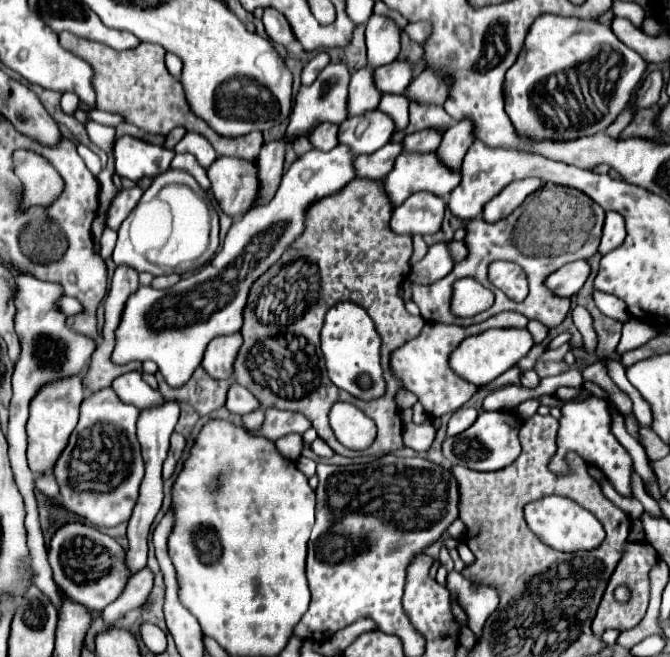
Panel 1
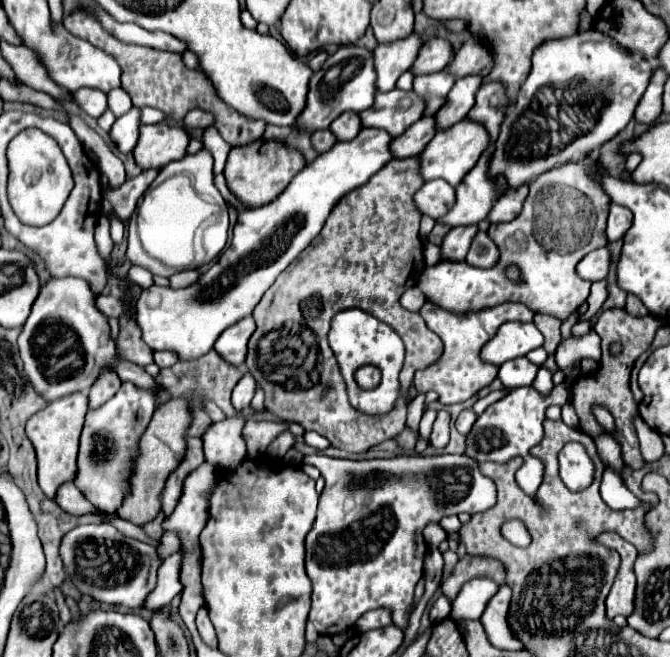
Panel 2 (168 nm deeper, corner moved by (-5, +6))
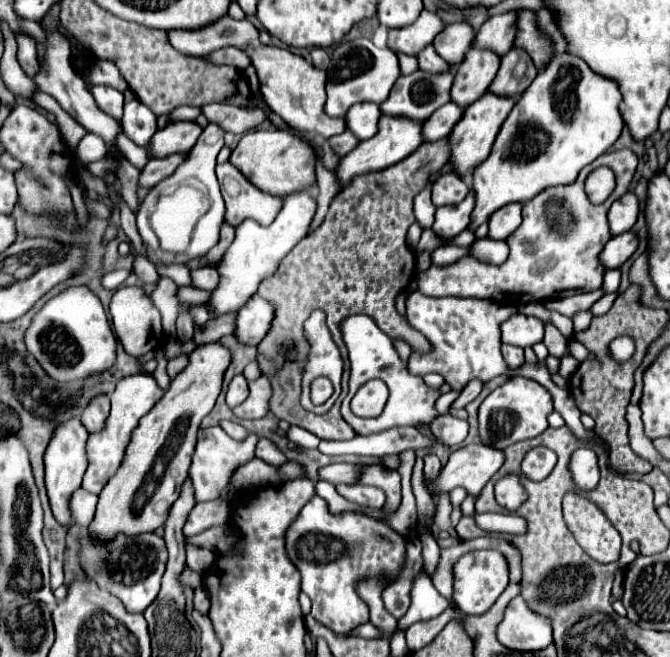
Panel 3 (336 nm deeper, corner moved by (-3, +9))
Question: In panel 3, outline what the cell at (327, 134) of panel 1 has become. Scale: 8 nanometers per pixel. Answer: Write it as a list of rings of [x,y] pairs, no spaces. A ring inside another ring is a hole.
[[[356,103],[348,113],[348,129],[356,133],[360,141],[374,137],[378,133],[378,119],[380,119],[380,105],[378,103]]]

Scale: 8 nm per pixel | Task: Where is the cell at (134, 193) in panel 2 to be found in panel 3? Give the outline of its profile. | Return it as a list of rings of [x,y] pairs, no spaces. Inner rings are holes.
[[[174,153],[170,157],[164,159],[156,159],[152,157],[148,161],[148,165],[144,167],[144,171],[140,173],[140,187],[154,187],[158,185],[162,179],[166,179],[168,175],[174,173],[174,169],[188,157],[188,153]]]

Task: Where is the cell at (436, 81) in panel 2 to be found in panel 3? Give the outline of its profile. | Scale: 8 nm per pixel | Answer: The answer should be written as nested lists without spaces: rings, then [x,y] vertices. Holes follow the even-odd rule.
[[[428,45],[426,49],[422,49],[422,51],[416,55],[416,59],[418,59],[420,69],[430,71],[430,73],[436,73],[436,71],[440,71],[440,69],[448,69],[448,63],[436,53],[434,45]]]

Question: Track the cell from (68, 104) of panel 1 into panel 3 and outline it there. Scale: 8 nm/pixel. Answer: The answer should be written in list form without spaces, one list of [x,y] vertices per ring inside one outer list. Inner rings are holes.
[[[94,85],[90,89],[96,97],[96,103],[100,105],[100,109],[104,109],[104,113],[122,119],[122,105],[124,105],[124,95],[112,87],[106,85]]]

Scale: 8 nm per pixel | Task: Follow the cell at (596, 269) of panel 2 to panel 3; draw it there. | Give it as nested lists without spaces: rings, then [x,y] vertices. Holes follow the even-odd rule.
[[[626,231],[622,235],[612,237],[606,243],[604,251],[600,253],[600,261],[604,263],[606,269],[614,269],[614,267],[620,267],[636,249],[638,249],[638,237],[636,237],[636,233]]]

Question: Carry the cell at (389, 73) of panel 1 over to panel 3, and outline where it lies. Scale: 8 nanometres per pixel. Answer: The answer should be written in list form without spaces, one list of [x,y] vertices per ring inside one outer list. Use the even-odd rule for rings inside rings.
[[[460,21],[460,23],[446,25],[444,31],[436,37],[434,45],[440,57],[444,57],[444,61],[454,65],[464,59],[466,51],[474,43],[474,37],[476,37],[476,31],[466,21]]]

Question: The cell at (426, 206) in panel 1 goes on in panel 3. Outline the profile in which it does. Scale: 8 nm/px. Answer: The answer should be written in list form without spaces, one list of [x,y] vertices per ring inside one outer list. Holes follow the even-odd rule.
[[[442,175],[432,187],[432,203],[438,207],[454,205],[464,201],[468,191],[468,185],[458,175]]]

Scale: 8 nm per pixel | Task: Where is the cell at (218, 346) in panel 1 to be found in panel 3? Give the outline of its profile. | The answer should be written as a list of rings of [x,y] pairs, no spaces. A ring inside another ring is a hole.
[[[254,293],[238,311],[236,335],[242,343],[258,345],[270,331],[272,321],[274,321],[274,305],[270,301],[264,301],[258,293]]]

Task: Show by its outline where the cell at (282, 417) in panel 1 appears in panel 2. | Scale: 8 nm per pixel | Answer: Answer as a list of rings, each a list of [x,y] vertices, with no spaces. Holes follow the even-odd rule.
[[[248,418],[242,430],[242,436],[248,444],[248,456],[258,458],[272,444],[276,436],[286,432],[290,422],[270,422],[270,420],[252,420]]]

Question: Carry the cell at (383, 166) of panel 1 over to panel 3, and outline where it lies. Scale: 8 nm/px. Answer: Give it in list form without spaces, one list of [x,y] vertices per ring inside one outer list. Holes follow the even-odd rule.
[[[452,101],[448,105],[442,105],[440,109],[436,109],[436,113],[432,113],[432,117],[424,121],[424,139],[438,141],[442,137],[448,137],[454,125],[462,119],[462,115],[464,115],[464,107]]]

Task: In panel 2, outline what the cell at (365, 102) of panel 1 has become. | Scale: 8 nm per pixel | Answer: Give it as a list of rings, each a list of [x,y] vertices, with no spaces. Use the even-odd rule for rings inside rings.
[[[412,34],[404,40],[396,40],[394,44],[380,44],[374,52],[374,70],[376,70],[376,92],[390,92],[394,90],[394,84],[402,72],[410,68],[414,62],[414,56],[418,56],[418,48],[422,46],[422,40]]]

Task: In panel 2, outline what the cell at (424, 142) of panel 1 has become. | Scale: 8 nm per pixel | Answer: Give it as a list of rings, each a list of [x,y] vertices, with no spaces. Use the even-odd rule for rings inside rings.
[[[458,78],[454,88],[450,90],[450,96],[446,98],[446,104],[438,110],[436,118],[436,130],[450,128],[452,124],[466,118],[470,108],[474,106],[474,94],[480,88],[482,78]]]

